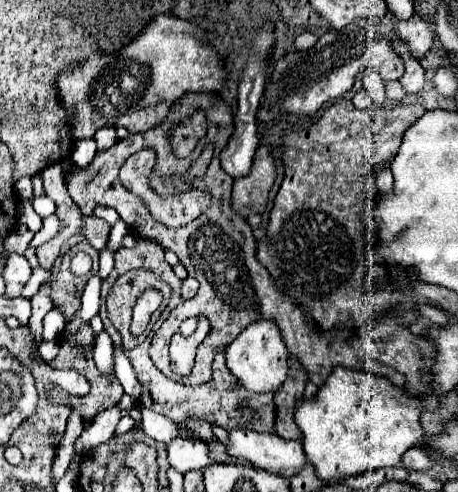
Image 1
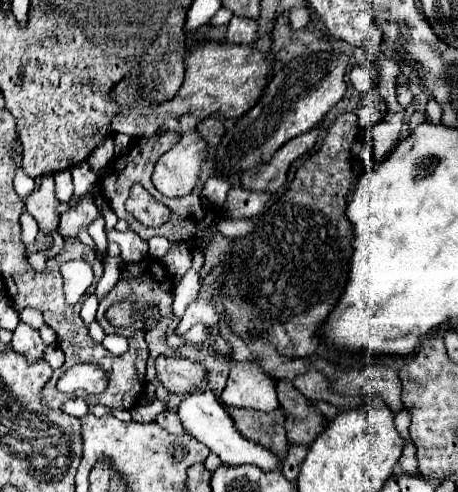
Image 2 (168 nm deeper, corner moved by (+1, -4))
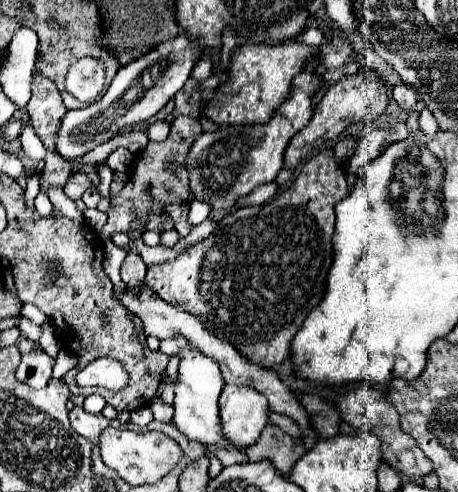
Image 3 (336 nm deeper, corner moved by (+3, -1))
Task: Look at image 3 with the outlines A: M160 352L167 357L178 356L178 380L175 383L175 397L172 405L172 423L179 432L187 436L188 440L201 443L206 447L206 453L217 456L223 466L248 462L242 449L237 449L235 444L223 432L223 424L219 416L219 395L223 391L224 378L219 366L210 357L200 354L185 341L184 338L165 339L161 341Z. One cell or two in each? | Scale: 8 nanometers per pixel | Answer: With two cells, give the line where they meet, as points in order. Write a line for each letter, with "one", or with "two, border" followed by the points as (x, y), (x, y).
A: two, border (206, 447), (219, 446), (227, 449), (238, 449)

